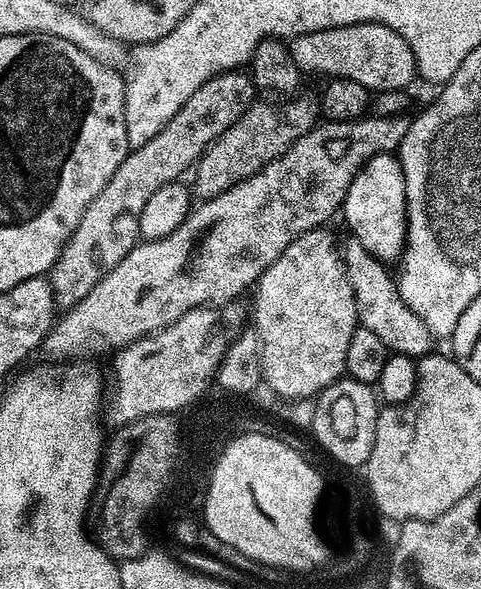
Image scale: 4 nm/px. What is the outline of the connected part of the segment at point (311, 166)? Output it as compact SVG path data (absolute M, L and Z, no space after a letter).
M367 114L361 120L331 120L319 123L317 126L311 128L310 132L301 136L283 156L276 158L256 174L252 174L252 178L248 178L244 182L240 182L236 186L224 190L224 194L214 196L210 200L201 201L197 207L187 214L184 222L180 222L180 226L176 226L176 230L172 230L172 234L168 234L159 240L143 239L141 242L135 244L134 249L124 258L120 258L120 262L103 280L98 280L96 286L92 286L92 290L88 290L88 294L76 307L63 311L57 317L54 327L50 329L50 333L47 334L45 340L42 342L41 355L46 355L50 359L47 361L50 362L78 362L83 359L81 356L98 356L101 352L112 351L113 348L125 350L137 345L139 342L145 341L147 338L153 337L154 333L159 332L162 328L166 328L172 322L176 322L184 314L188 314L188 310L201 308L203 305L222 306L227 302L237 301L239 299L238 295L245 288L246 291L253 289L259 278L264 274L264 270L268 270L268 266L272 266L272 262L276 262L276 258L280 258L280 254L284 254L284 250L288 250L288 246L292 241L297 240L298 237L304 235L306 232L310 232L313 228L329 225L329 220L333 216L337 217L339 215L344 198L348 194L348 186L352 186L352 178L356 178L358 171L372 158L376 158L380 154L397 153L398 147L404 142L404 134L408 134L410 121L411 117L406 114L400 116Z

